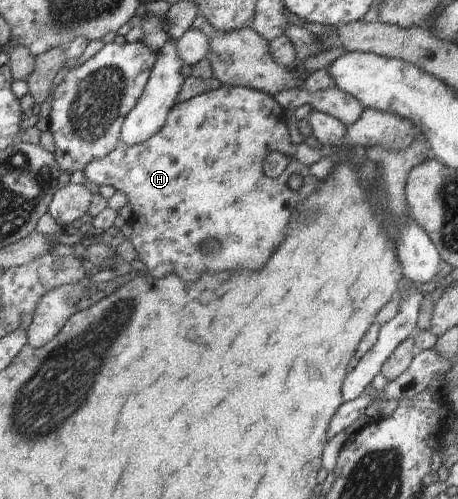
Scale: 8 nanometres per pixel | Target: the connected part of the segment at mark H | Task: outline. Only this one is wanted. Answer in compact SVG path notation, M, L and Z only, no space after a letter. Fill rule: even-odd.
M220 85L220 88L216 90L199 94L187 101L177 102L168 113L164 126L152 138L149 138L146 142L132 146L120 140L117 147L110 151L110 154L107 154L104 158L89 162L89 165L84 167L83 172L88 183L94 182L98 186L114 186L116 191L127 196L129 200L128 204L132 207L133 212L131 218L133 229L130 240L138 253L138 258L148 268L148 274L152 274L156 278L162 278L166 274L176 274L184 282L196 282L200 278L198 274L202 274L202 272L220 274L220 272L226 272L226 270L262 270L266 266L268 258L274 254L274 248L278 248L284 242L286 232L288 232L288 220L290 220L290 216L296 212L298 206L302 204L302 200L308 198L308 194L316 192L323 185L322 180L317 179L310 173L309 167L304 166L304 164L296 160L297 145L291 143L290 135L286 128L286 121L286 110L269 94L248 87ZM292 174L300 174L303 180L300 190L294 192L288 188L288 178ZM208 239L214 239L220 244L220 252L218 254L212 256L212 254L202 252L202 245Z

